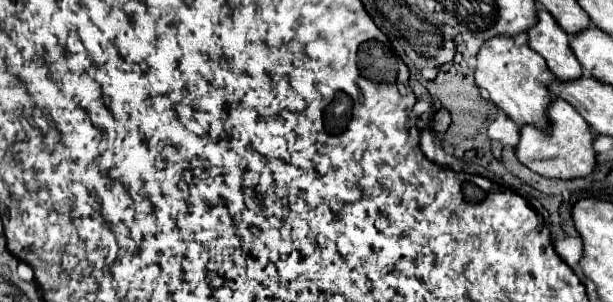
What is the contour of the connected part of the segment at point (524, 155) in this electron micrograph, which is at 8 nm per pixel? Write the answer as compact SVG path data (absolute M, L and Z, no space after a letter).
M564 99L552 101L550 119L552 119L552 127L548 133L536 127L520 129L520 143L516 147L516 157L520 159L520 163L548 179L576 179L576 177L580 179L580 177L590 175L596 165L596 151L592 147L594 135L592 135L590 125Z

